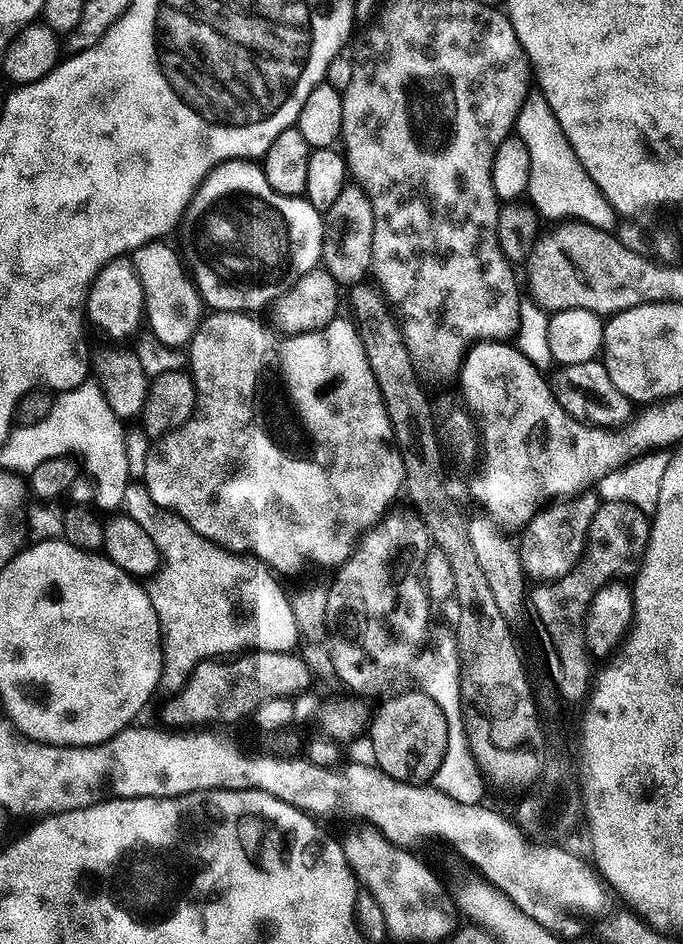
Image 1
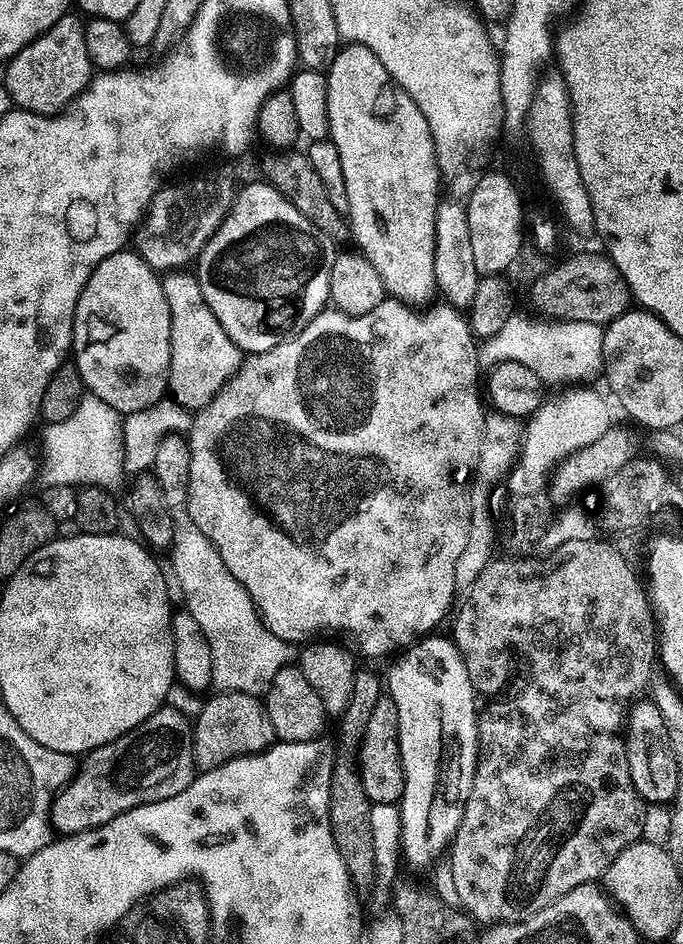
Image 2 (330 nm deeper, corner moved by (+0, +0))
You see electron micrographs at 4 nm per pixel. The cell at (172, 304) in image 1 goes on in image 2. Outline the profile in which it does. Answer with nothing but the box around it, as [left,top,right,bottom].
[160,270,240,410]

